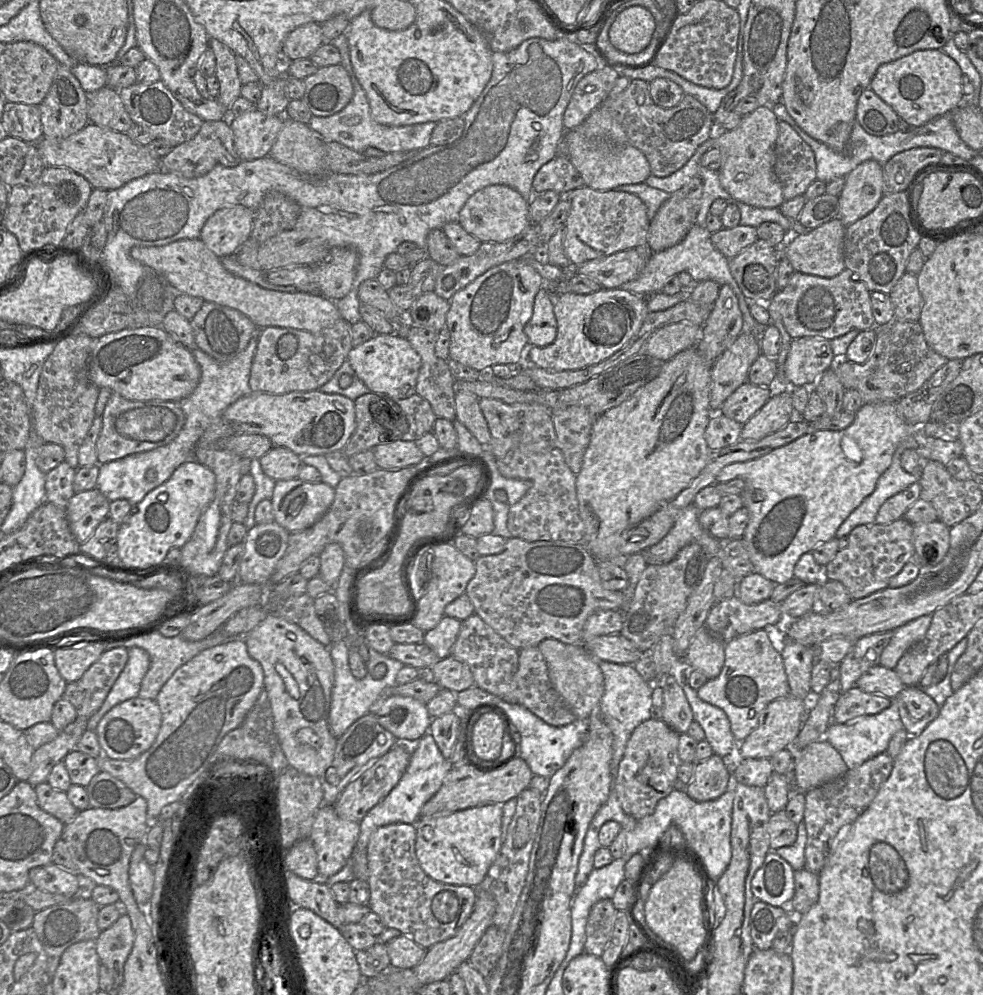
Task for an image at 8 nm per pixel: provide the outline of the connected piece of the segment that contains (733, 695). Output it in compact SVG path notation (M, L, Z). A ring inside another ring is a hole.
M763 629L733 638L725 643L725 661L719 676L708 680L697 695L726 713L731 732L741 743L757 727L760 715L769 703L790 695L781 653L775 650Z

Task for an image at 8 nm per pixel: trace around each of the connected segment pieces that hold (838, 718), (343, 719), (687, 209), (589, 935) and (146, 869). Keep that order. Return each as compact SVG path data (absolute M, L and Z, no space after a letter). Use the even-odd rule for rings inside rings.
M853 687L836 700L832 722L846 723L864 715L875 715L890 707L892 700L880 694L870 694Z
M339 641L332 643L329 647L329 652L334 664L334 685L328 724L330 732L336 739L342 736L355 721L367 713L372 712L385 697L394 696L387 695L386 692L389 692L390 689L397 684L397 673L405 666L402 662L391 658L389 655L378 653L370 646L367 649L369 655L369 660L366 663L367 674L363 679L356 679L349 667L349 651L345 643ZM378 664L385 664L387 667L387 672L382 679L373 678L373 670Z
M694 177L660 206L647 235L647 245L654 253L684 240L696 224L702 192L703 180Z
M612 899L600 900L592 906L586 925L586 953L602 956L612 936L616 912Z
M143 840L136 846L130 859L129 882L138 906L145 906L149 902L154 886L154 867L144 857L147 849Z

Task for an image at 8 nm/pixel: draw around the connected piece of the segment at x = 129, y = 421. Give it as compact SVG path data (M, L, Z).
M113 392L101 416L102 429L96 442L98 464L146 452L172 442L185 423L179 403L173 401L133 401Z

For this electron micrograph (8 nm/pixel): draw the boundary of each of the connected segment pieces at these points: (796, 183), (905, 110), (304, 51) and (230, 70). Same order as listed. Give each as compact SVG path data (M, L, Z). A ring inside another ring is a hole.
M778 121L774 171L781 184L785 201L804 195L809 185L817 179L817 165L813 150L785 121Z
M941 49L917 50L877 69L870 89L912 127L951 113L965 101L961 68Z
M309 22L298 26L285 37L282 44L282 58L284 61L310 58L324 42L320 23Z
M214 38L209 39L208 48L214 52L216 58L214 75L219 81L217 100L228 109L241 94L242 84L238 76L236 55L228 46Z

